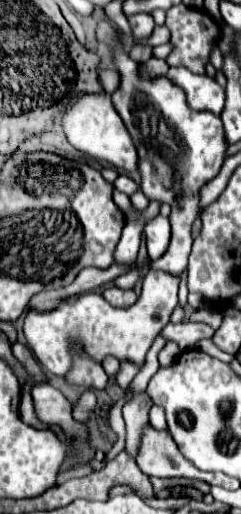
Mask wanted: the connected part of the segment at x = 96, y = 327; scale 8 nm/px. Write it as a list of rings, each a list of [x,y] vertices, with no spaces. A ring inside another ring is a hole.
[[[149,270],[143,278],[143,290],[139,300],[131,308],[115,308],[105,302],[105,298],[97,292],[85,292],[75,300],[63,302],[59,308],[51,312],[29,310],[25,318],[25,338],[27,346],[35,354],[35,358],[43,364],[43,368],[55,376],[65,376],[71,368],[71,344],[79,342],[83,350],[93,358],[103,362],[107,354],[113,354],[117,360],[133,360],[145,364],[145,354],[151,348],[153,340],[159,336],[163,326],[167,326],[169,316],[177,306],[177,290],[181,276]]]

